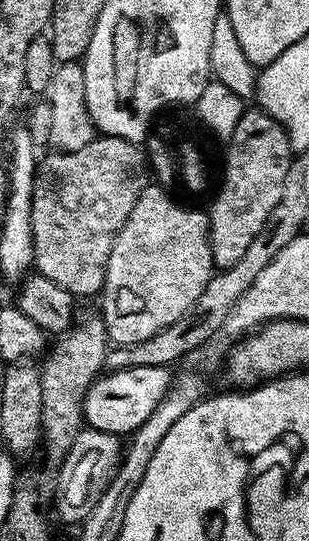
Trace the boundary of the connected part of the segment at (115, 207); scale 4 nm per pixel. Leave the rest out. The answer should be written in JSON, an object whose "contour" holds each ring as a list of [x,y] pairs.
{"contour":[[[97,136],[78,152],[43,155],[36,164],[32,193],[35,273],[81,299],[99,295],[114,240],[149,182],[145,151],[130,140]]]}

